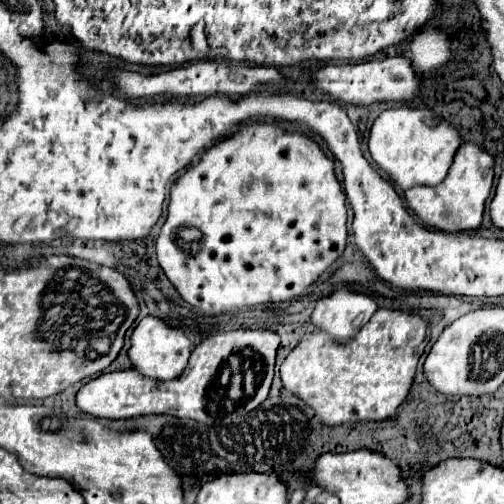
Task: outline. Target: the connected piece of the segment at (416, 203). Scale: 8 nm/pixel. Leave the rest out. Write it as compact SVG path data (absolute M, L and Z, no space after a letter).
M464 143L454 155L454 161L446 179L436 187L420 185L420 187L408 189L406 203L428 229L436 229L442 233L472 231L482 223L484 203L490 195L492 179L494 179L492 167L494 167L494 159L484 149L480 149L474 143Z

